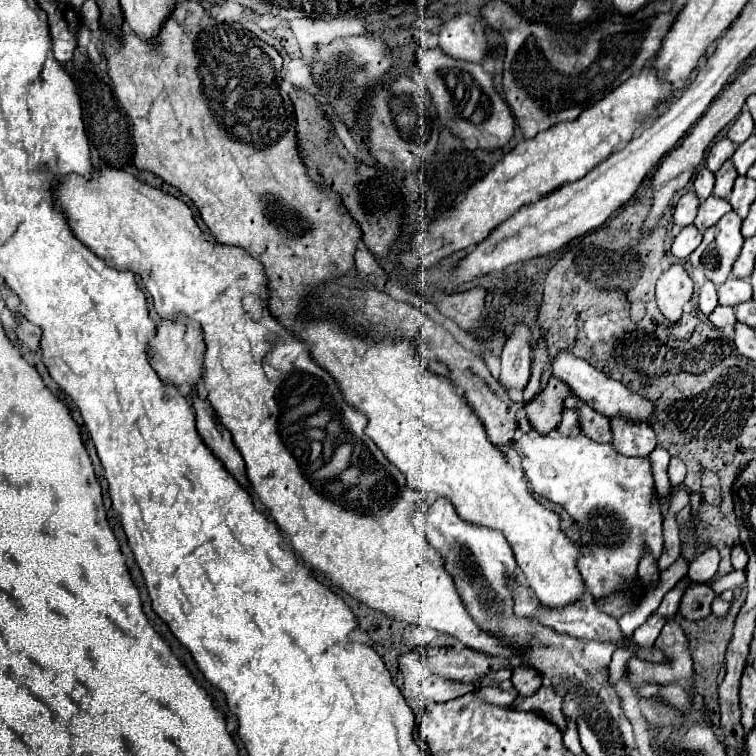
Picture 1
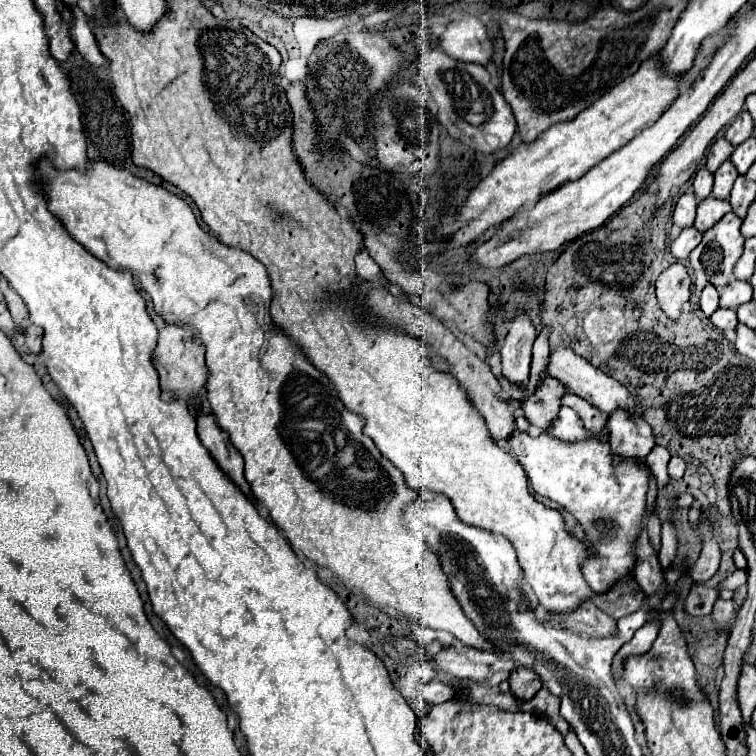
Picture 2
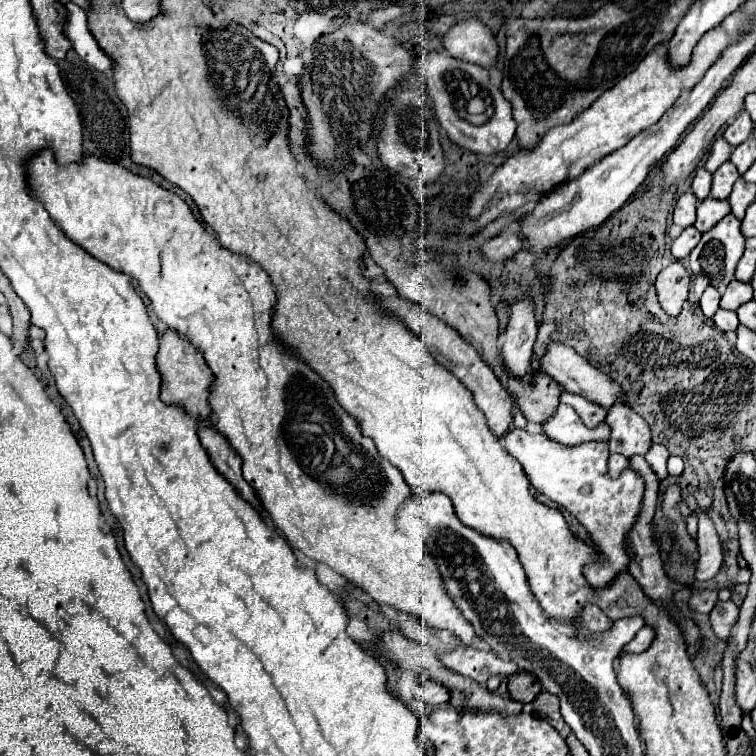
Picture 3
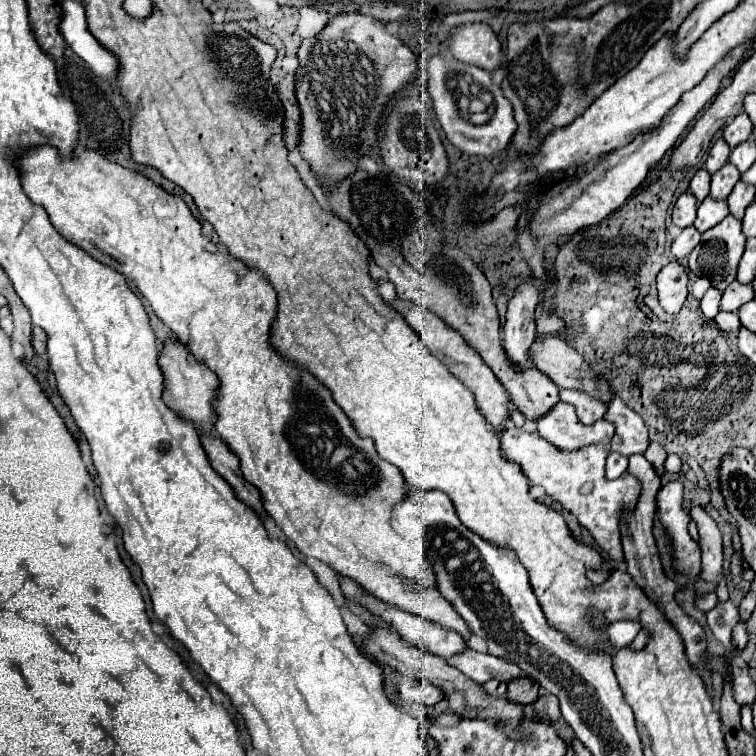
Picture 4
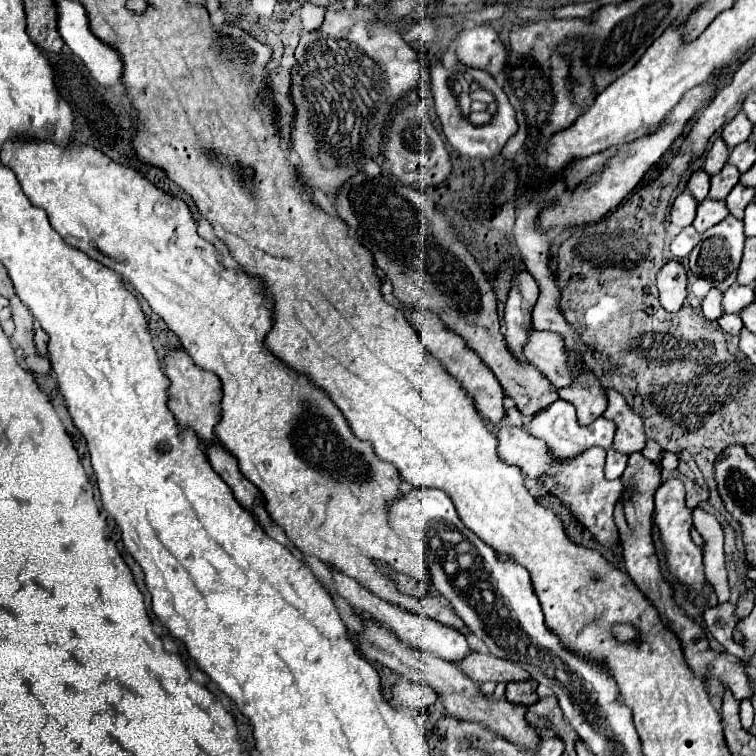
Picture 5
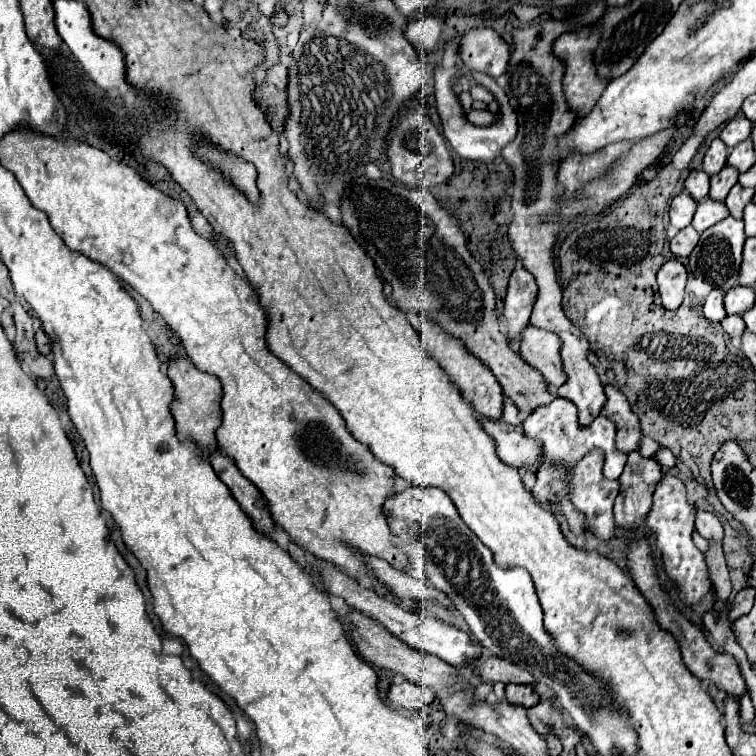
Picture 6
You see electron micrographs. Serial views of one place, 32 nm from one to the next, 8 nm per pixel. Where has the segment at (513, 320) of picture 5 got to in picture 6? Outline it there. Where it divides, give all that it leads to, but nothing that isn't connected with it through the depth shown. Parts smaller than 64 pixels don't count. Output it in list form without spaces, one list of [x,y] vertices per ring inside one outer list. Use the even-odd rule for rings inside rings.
[[[516,266],[514,272],[510,274],[508,292],[506,292],[506,300],[504,300],[504,316],[510,324],[508,340],[512,344],[518,342],[522,328],[528,324],[536,296],[538,296],[538,284],[536,284],[534,276],[526,268]]]

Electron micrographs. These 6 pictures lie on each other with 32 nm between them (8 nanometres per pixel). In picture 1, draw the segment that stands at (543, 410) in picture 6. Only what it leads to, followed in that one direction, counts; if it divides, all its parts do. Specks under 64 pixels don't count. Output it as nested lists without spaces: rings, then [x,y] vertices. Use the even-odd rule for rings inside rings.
[[[564,408],[564,410],[562,410],[562,420],[560,420],[560,424],[556,426],[554,434],[558,434],[558,436],[568,436],[568,438],[570,438],[570,436],[584,436],[576,412],[572,412],[570,408]]]

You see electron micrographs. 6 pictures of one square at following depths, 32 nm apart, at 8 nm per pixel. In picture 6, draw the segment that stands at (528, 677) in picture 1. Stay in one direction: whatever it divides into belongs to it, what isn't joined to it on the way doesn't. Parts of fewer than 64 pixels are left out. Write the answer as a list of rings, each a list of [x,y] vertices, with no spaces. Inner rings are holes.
[[[506,684],[506,700],[510,704],[532,708],[532,706],[536,706],[540,702],[540,696],[536,696],[532,686],[526,686],[526,684]]]

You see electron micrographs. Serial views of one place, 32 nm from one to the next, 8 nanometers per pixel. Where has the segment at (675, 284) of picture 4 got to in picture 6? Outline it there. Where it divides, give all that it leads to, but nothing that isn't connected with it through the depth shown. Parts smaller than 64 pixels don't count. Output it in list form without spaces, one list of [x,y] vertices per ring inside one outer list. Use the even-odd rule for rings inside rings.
[[[670,258],[662,264],[662,268],[658,270],[658,290],[660,290],[664,308],[676,310],[682,304],[686,278],[688,278],[688,274],[680,260]]]

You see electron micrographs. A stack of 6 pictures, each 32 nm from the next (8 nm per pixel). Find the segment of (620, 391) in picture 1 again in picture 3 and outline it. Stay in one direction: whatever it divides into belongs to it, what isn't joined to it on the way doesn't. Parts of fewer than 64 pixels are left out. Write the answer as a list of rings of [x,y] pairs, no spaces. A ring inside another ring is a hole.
[[[554,340],[548,342],[546,352],[540,356],[540,370],[546,372],[552,380],[556,380],[564,390],[584,394],[588,400],[602,404],[606,410],[608,410],[616,400],[622,398],[622,388],[620,388],[616,382],[612,382],[606,374],[602,374],[600,370],[596,370],[594,366],[590,366],[586,358],[582,358],[574,348],[566,346],[566,344],[562,344],[562,342],[554,342]]]

